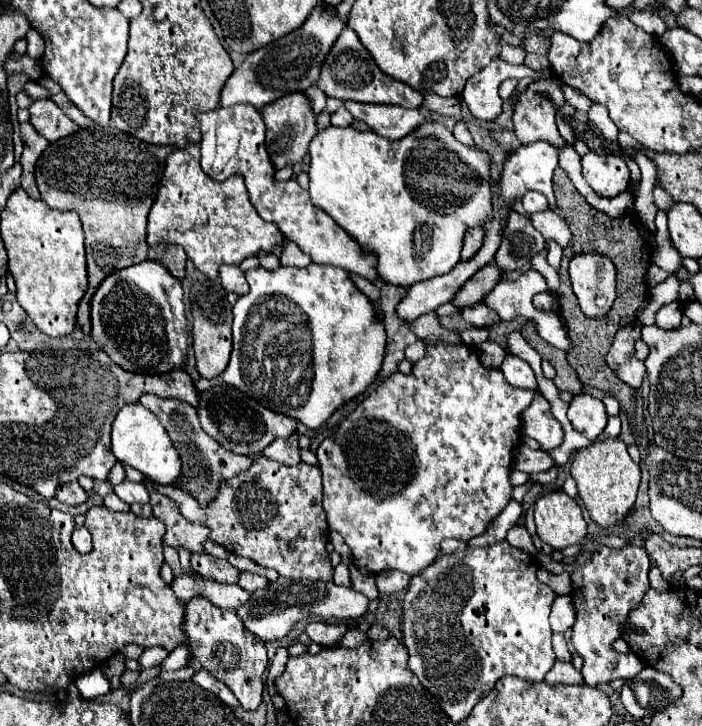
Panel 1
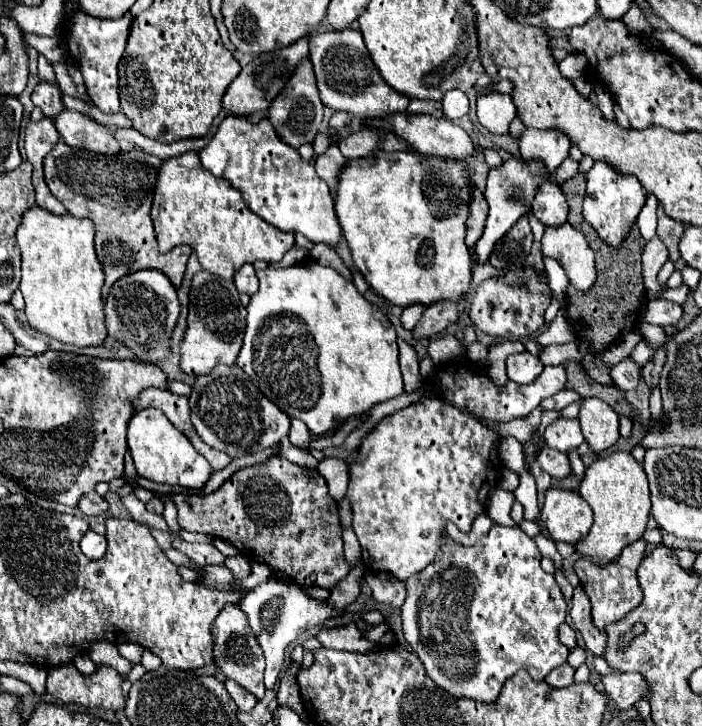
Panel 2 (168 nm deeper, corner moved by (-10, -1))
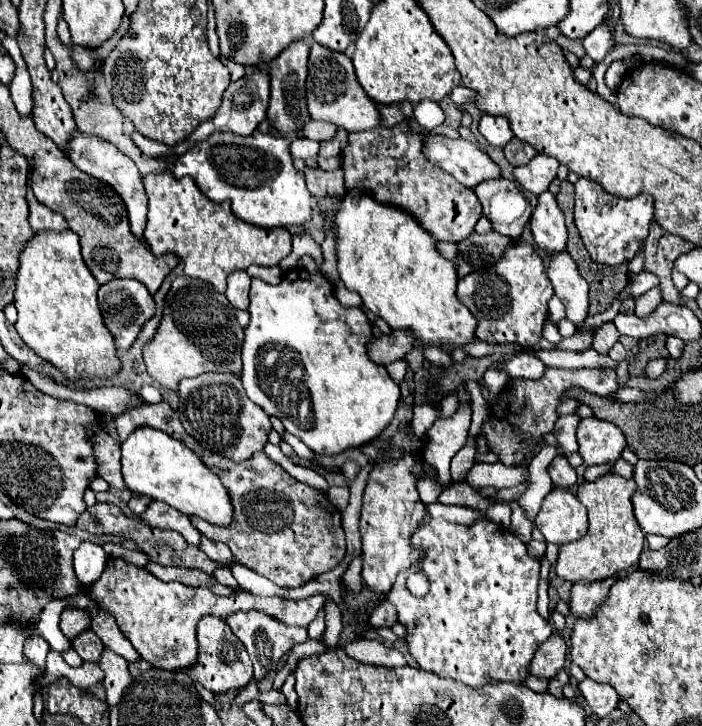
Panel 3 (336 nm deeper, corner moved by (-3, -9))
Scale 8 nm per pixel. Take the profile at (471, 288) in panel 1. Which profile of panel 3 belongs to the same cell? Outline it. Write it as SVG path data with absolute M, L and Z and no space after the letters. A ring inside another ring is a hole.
M392 331L388 335L372 339L366 345L366 351L370 361L374 361L376 365L388 365L388 363L394 363L396 359L406 357L406 353L412 351L412 343L414 341L412 337L408 337L408 333Z

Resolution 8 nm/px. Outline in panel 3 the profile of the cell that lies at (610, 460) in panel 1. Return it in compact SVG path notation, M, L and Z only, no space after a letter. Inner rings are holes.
M604 475L592 483L582 483L578 487L578 501L588 509L590 527L588 533L574 541L560 547L558 563L556 563L556 575L568 583L578 581L602 581L608 577L618 575L622 569L636 567L642 545L644 545L644 533L632 513L632 493L636 491L636 483L632 479L624 479L618 475Z

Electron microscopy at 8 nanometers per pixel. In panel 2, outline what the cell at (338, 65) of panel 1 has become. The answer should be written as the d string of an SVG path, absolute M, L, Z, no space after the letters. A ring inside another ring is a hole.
M323 29L311 39L311 63L315 53L315 77L321 101L333 111L347 111L355 117L383 117L395 111L407 111L409 97L387 87L379 69L369 57L361 31Z

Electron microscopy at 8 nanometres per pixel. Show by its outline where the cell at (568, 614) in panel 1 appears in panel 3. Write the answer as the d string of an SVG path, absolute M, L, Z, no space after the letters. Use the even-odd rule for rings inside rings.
M554 633L534 653L534 659L528 665L528 675L552 679L564 667L564 657L566 657L566 643L558 633Z

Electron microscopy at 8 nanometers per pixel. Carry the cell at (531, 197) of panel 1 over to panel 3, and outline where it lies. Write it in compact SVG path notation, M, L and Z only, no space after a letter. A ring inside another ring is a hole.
M546 191L538 197L538 205L532 213L530 227L532 227L536 245L540 249L544 249L548 255L566 251L568 231L564 225L564 213L556 205L556 199L550 191Z

